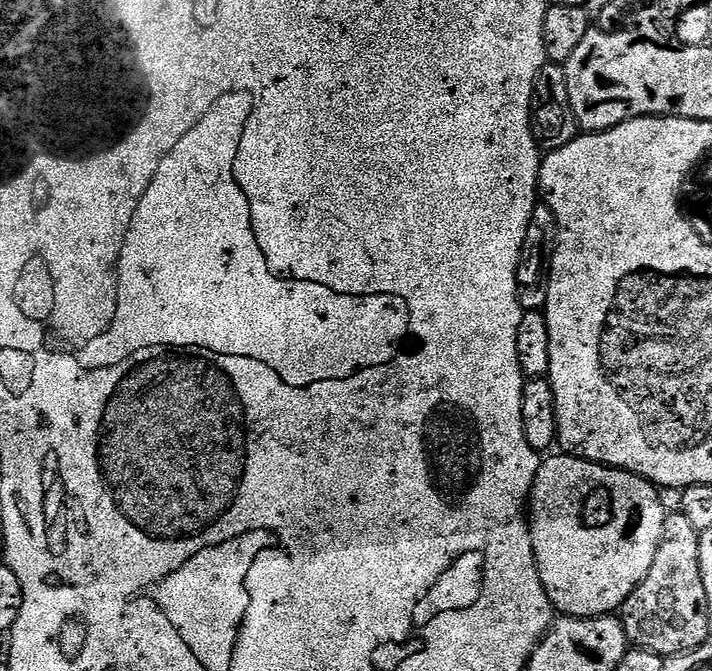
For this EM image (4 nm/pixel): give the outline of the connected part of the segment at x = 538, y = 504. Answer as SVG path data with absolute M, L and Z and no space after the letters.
M549 455L547 458L541 459L540 469L534 478L530 497L530 527L538 574L542 578L542 586L557 613L581 618L607 616L623 608L626 598L630 598L630 594L640 585L642 578L646 578L646 573L650 571L650 565L654 563L654 554L658 554L658 542L662 542L662 526L666 513L656 485L651 484L649 480L643 480L641 476L635 476L633 472L624 472L620 468L607 468L606 465L596 464L593 460L584 460L580 456L559 455Z

